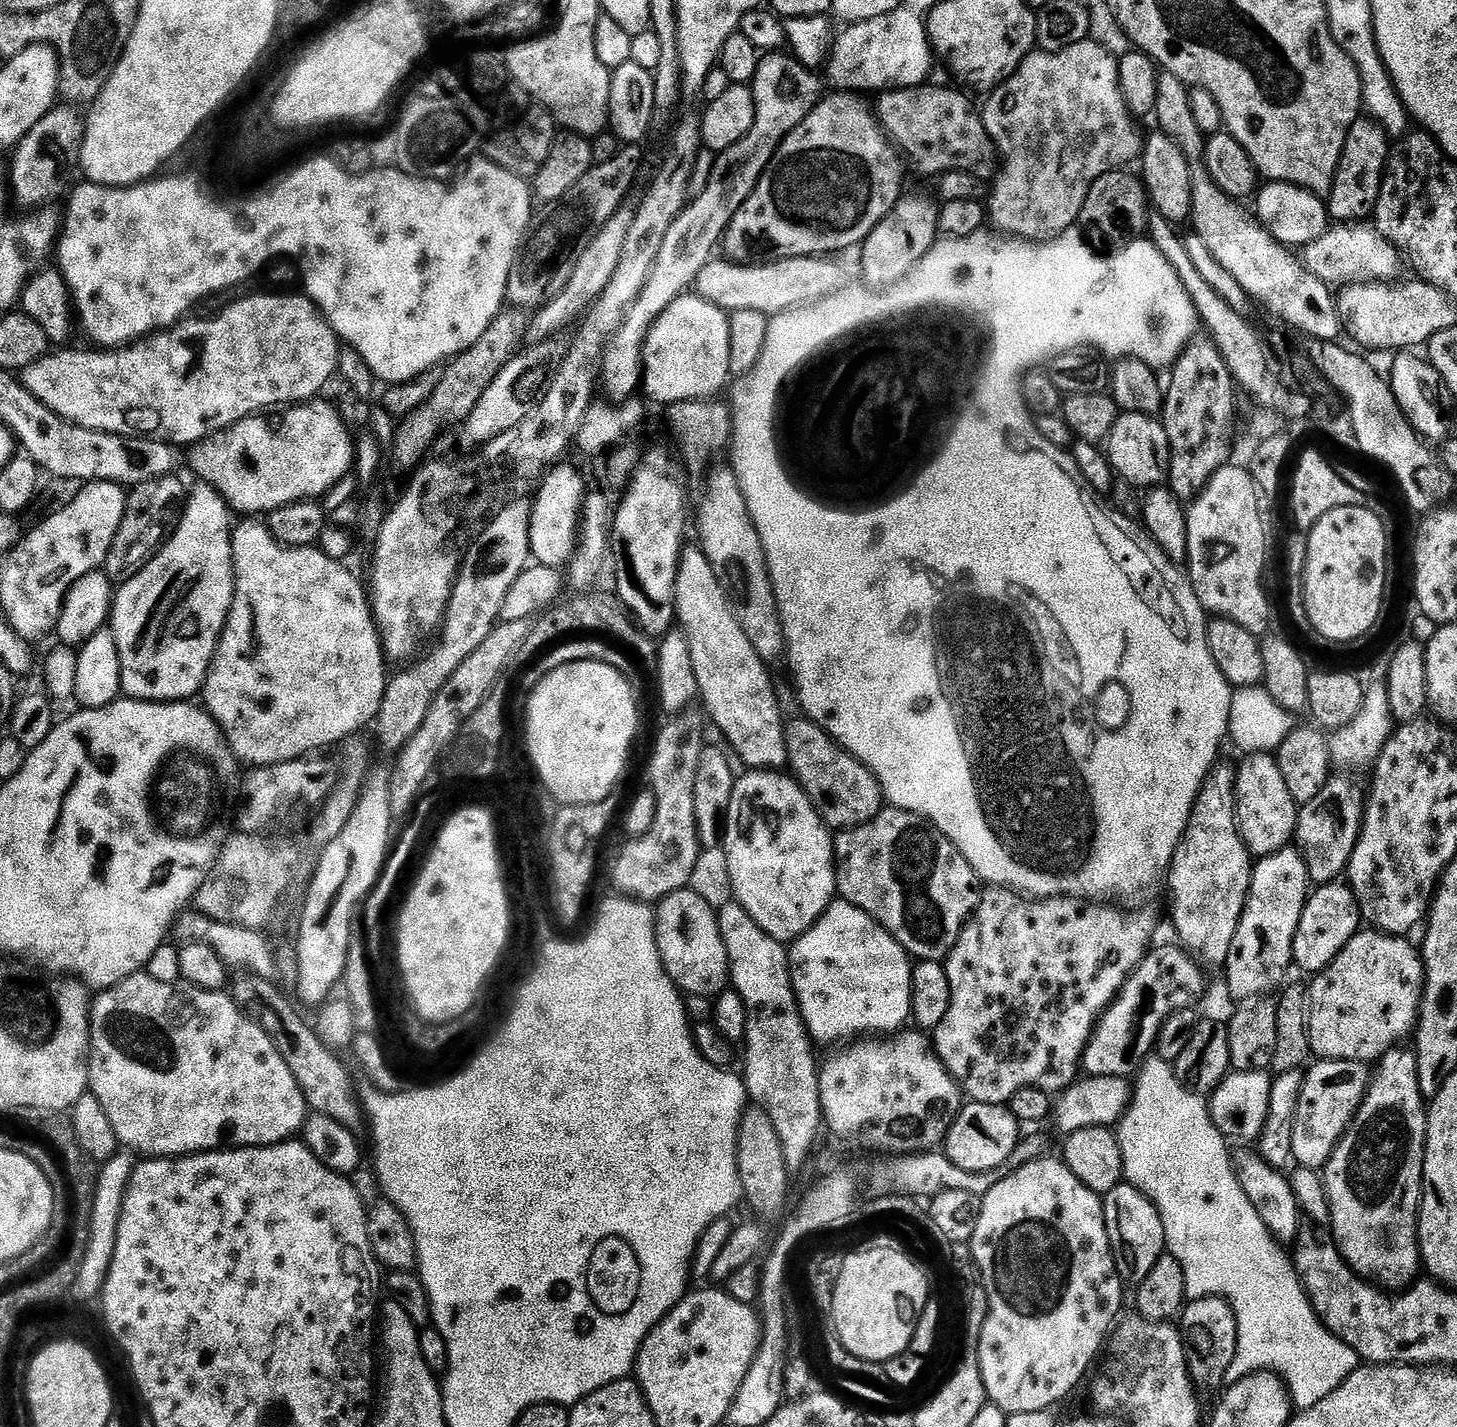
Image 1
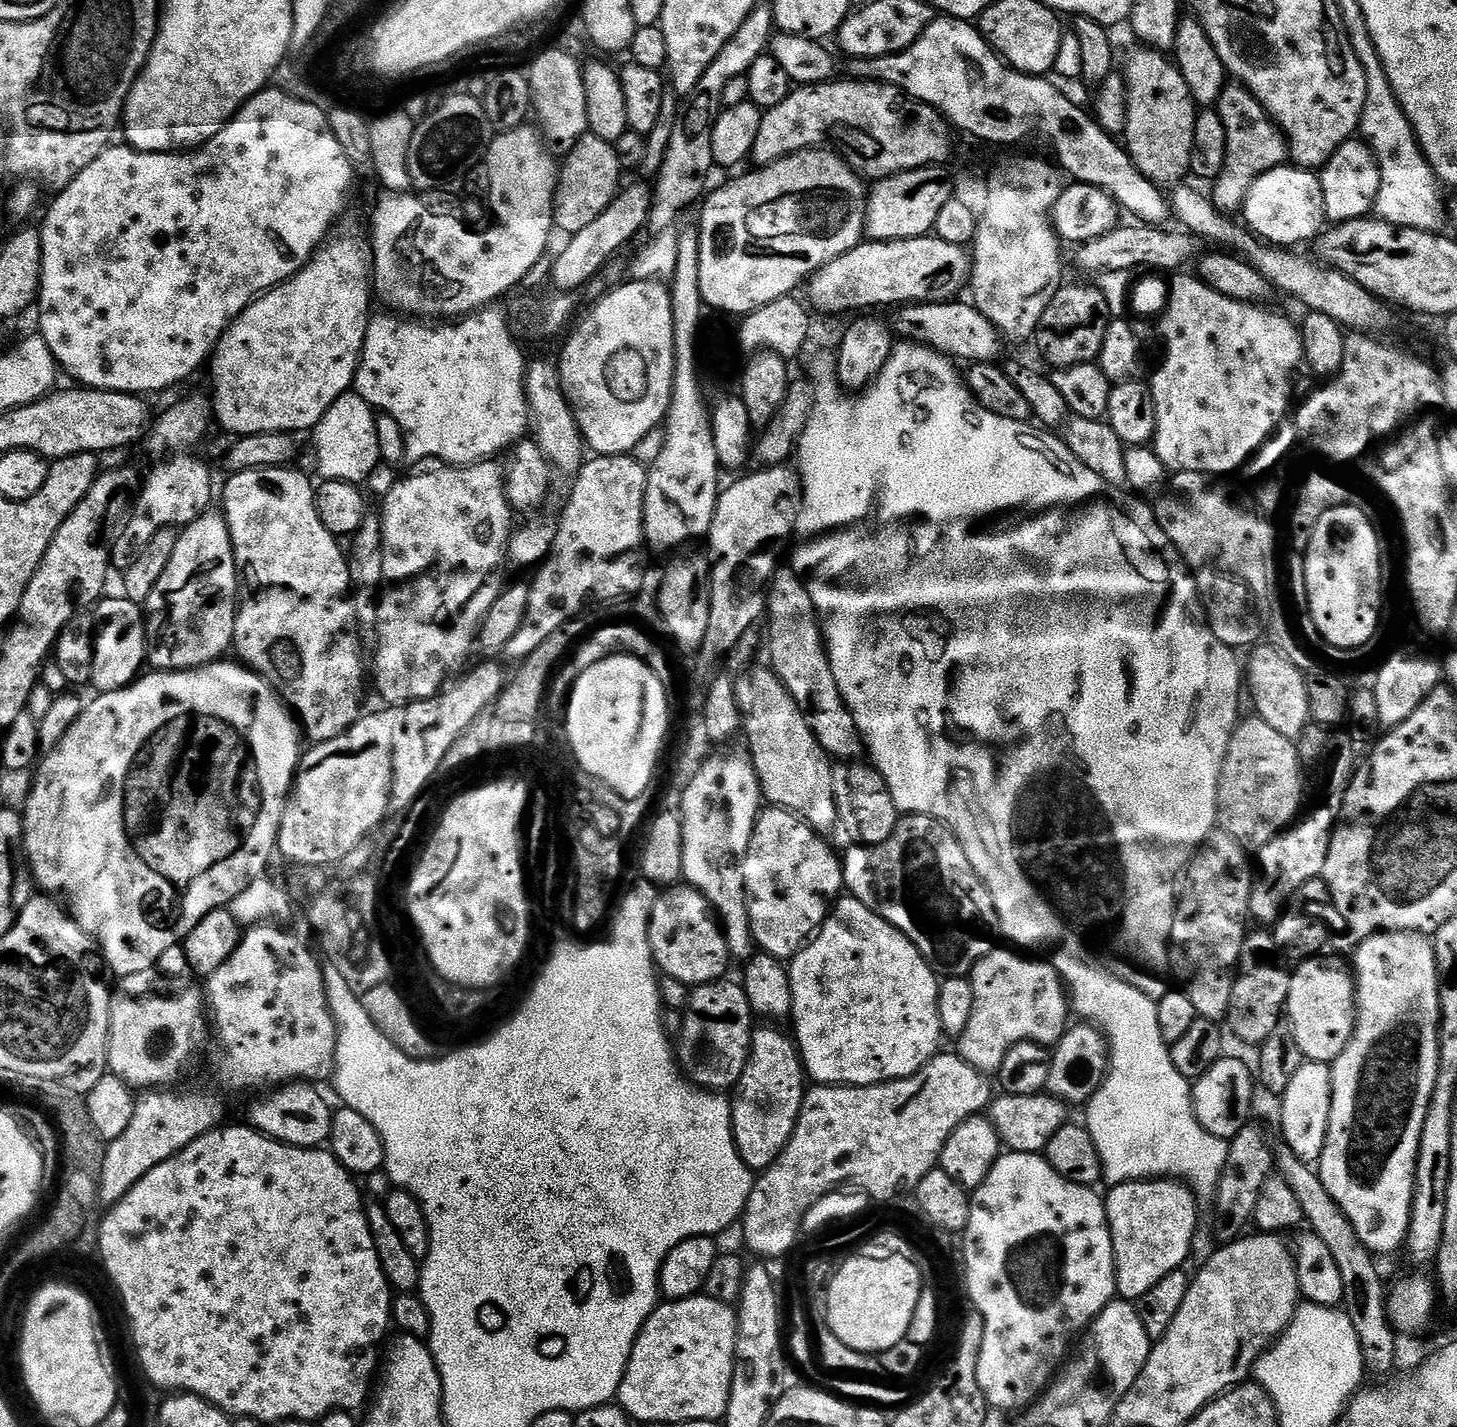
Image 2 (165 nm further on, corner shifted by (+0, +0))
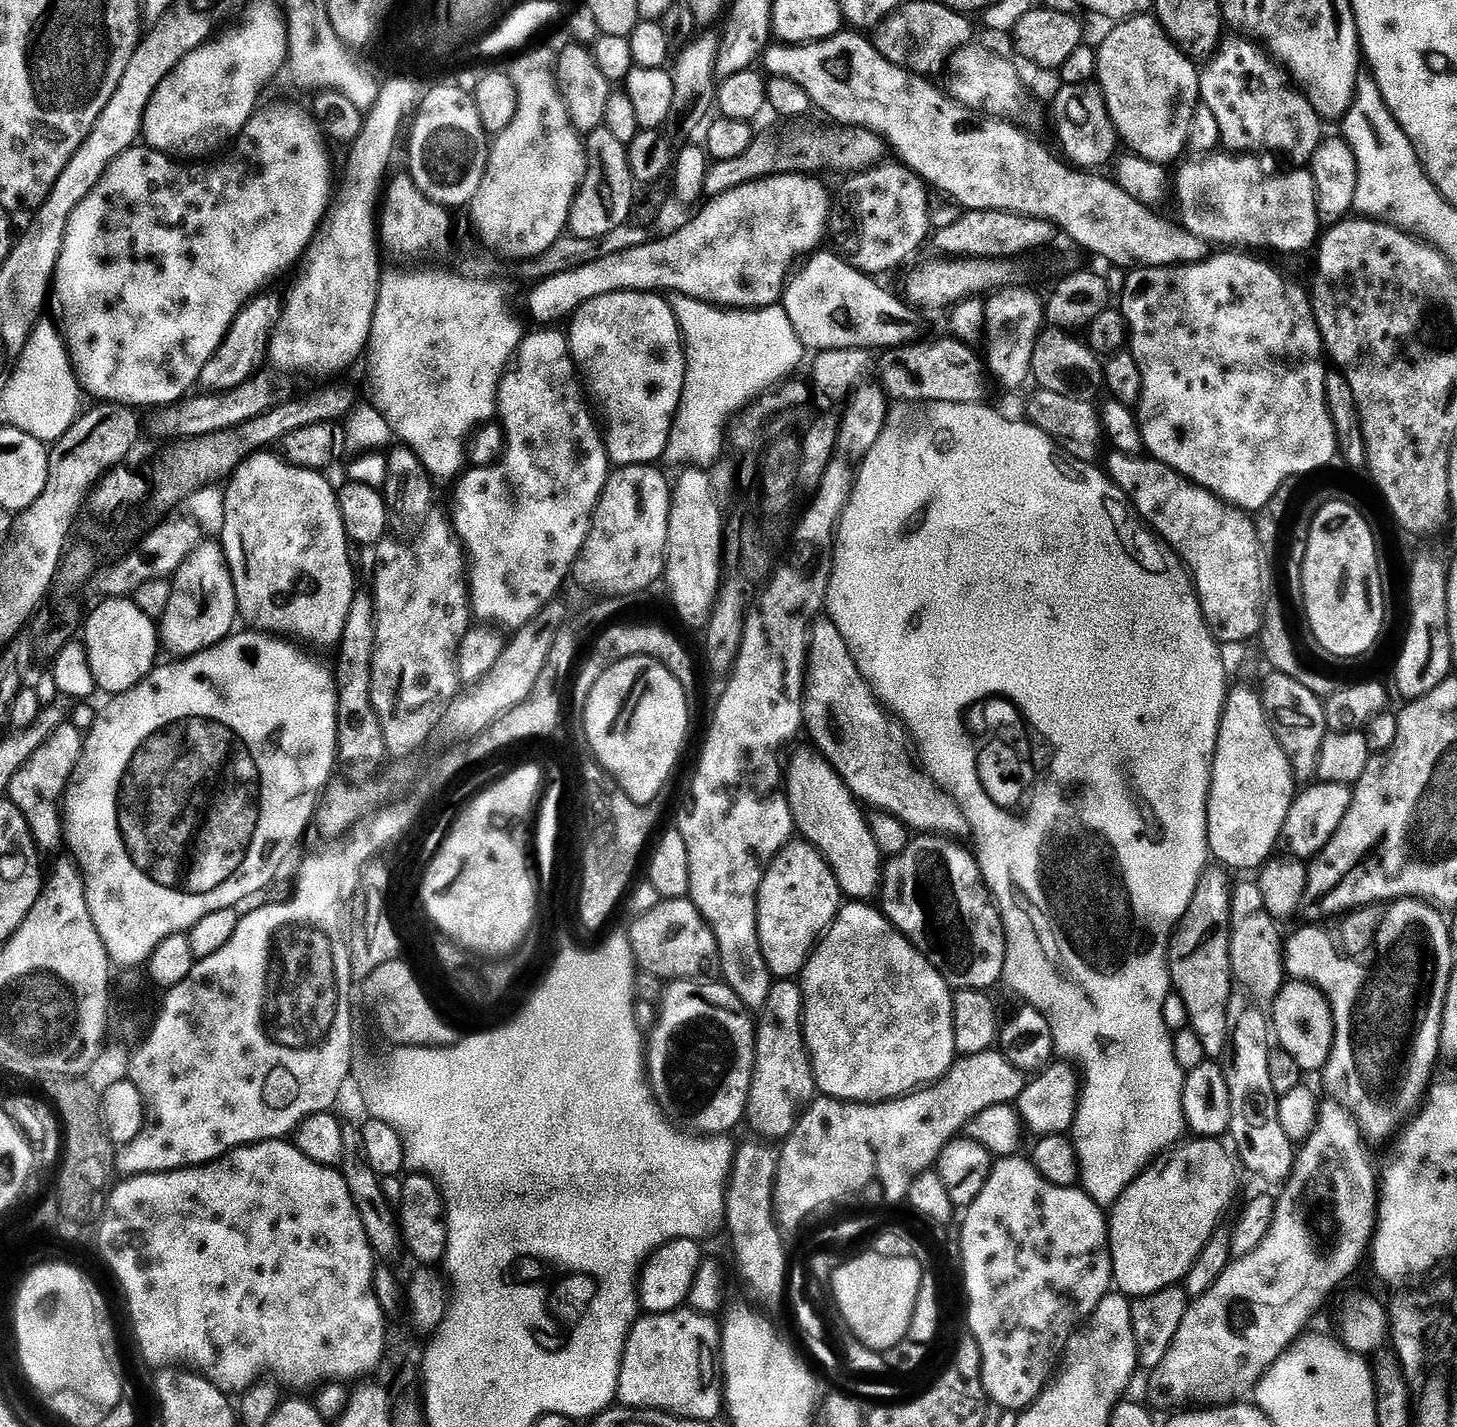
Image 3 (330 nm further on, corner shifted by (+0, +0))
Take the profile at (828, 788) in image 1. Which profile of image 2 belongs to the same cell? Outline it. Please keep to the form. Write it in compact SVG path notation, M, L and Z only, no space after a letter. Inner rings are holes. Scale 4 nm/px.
M840 762L832 770L840 828L848 831L856 839L853 841L857 845L881 844L886 842L886 838L890 838L890 834L894 834L897 822L902 819L902 813L897 808L882 774L867 763L860 763Z

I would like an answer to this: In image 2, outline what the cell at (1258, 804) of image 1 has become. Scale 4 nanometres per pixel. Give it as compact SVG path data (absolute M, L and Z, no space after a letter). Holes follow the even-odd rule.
M1259 718L1251 719L1241 719L1230 738L1218 782L1216 814L1219 827L1230 833L1245 850L1259 850L1301 815L1306 780L1294 741L1278 734L1278 730L1266 726Z

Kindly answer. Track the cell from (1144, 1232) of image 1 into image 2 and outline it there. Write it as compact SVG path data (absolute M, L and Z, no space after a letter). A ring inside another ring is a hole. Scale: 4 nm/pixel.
M1172 1178L1133 1180L1126 1184L1113 1184L1106 1192L1108 1229L1112 1235L1114 1258L1116 1259L1116 1290L1129 1302L1139 1301L1166 1274L1181 1271L1192 1252L1192 1239L1196 1236L1197 1197L1191 1188Z

